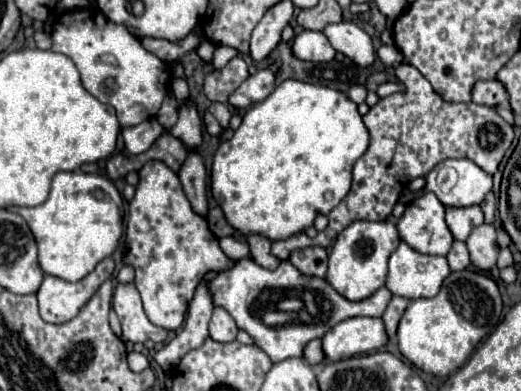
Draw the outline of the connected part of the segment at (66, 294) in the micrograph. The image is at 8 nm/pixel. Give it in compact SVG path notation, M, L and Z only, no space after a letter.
M108 257L96 265L96 269L84 279L70 283L60 277L46 275L38 289L40 315L46 323L66 323L78 315L78 311L90 301L98 287L112 277L114 261Z

